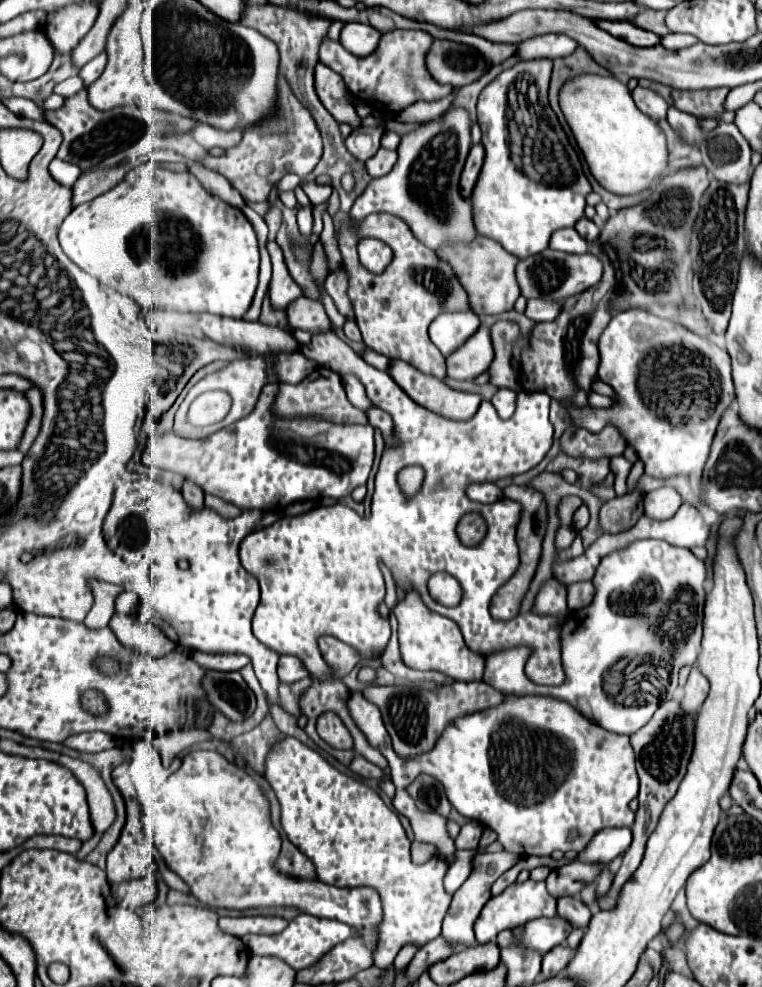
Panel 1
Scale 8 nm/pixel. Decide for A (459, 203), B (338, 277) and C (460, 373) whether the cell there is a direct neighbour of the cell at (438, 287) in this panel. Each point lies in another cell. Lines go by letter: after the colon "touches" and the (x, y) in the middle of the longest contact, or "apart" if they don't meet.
A: touches (402, 220)
B: touches (346, 292)
C: touches (446, 366)

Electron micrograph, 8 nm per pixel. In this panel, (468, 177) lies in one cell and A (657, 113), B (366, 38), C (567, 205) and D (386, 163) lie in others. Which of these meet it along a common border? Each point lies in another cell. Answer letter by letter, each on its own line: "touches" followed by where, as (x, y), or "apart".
A: apart
B: apart
C: touches (479, 170)
D: apart

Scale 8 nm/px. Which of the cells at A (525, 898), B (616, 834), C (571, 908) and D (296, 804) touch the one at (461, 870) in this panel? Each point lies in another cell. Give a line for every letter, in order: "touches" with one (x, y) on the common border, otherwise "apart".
A: apart
B: apart
C: apart
D: touches (443, 880)

